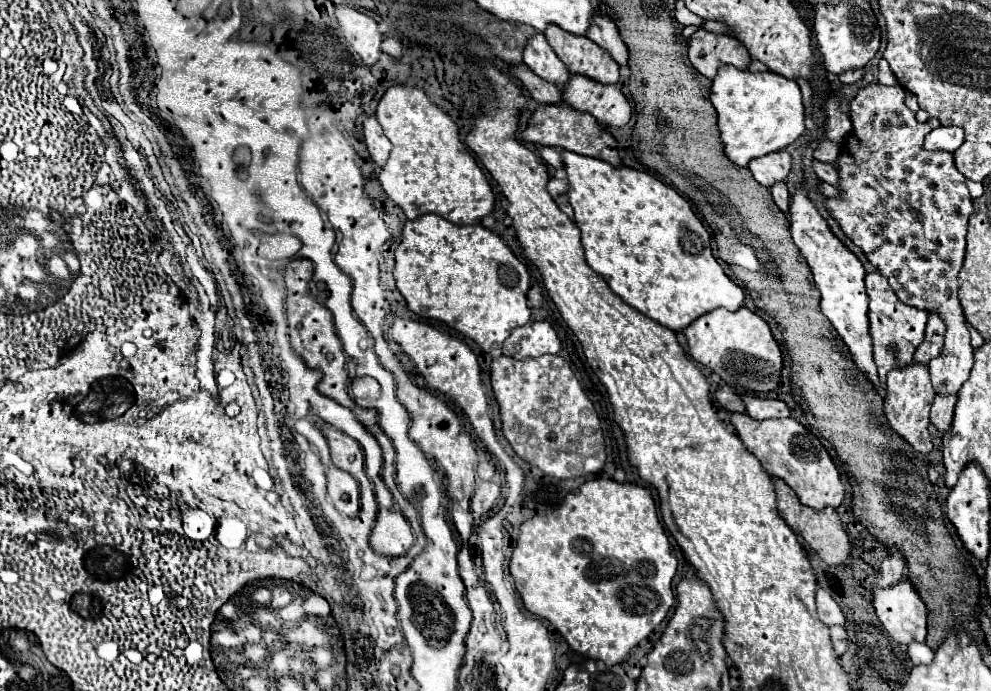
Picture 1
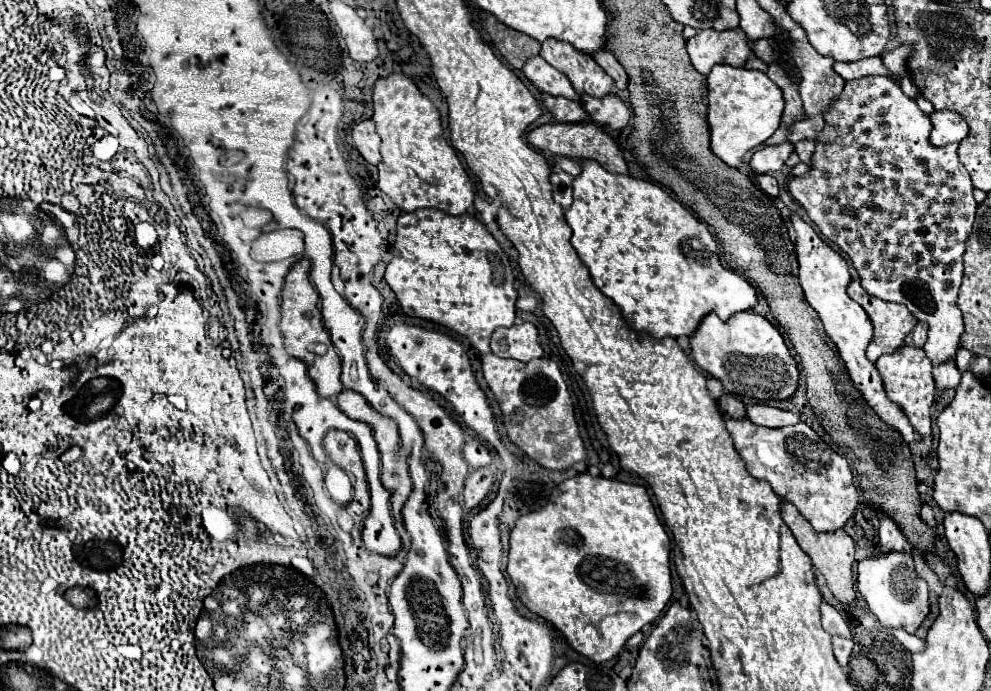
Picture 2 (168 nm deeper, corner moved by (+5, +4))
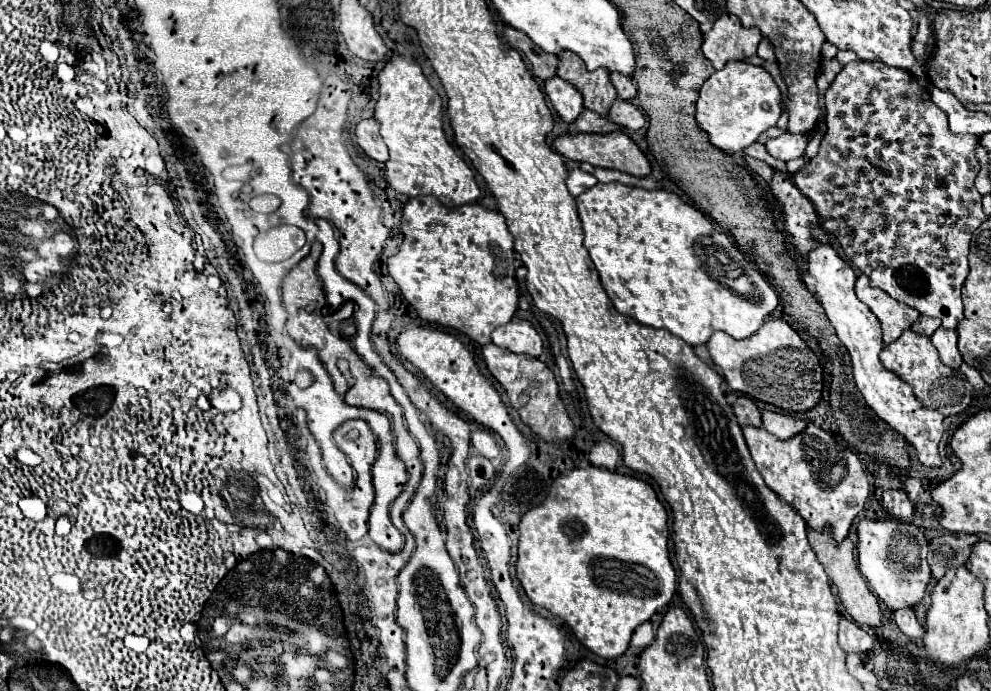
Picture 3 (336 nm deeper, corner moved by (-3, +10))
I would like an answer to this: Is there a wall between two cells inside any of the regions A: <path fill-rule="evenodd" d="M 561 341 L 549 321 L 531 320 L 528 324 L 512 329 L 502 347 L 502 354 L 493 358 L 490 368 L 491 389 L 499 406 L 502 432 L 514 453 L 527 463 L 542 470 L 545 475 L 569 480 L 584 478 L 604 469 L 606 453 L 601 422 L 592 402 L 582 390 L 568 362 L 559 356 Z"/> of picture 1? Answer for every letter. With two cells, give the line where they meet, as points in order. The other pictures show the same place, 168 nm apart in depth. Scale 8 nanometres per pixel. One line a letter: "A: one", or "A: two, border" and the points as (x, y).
A: two, border (503, 354), (514, 358), (536, 357), (546, 353), (558, 354)

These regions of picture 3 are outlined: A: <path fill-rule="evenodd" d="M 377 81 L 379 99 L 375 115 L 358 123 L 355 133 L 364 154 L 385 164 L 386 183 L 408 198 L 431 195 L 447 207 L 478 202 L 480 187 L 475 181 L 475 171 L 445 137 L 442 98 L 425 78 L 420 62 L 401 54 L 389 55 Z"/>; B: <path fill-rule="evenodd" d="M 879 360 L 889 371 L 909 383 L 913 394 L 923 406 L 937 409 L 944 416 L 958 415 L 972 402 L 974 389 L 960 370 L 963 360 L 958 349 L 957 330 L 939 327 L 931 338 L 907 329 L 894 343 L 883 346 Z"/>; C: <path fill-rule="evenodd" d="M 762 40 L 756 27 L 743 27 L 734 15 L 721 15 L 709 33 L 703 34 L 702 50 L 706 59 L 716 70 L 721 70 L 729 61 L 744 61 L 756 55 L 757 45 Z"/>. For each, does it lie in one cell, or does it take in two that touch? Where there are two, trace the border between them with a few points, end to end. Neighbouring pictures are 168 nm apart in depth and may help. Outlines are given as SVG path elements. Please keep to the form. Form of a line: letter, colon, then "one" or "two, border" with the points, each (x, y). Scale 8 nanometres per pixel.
A: two, border (371, 118), (378, 123), (380, 136), (387, 148), (389, 157), (385, 163)
B: two, border (931, 338), (930, 342), (939, 357), (952, 368), (959, 369)
C: one

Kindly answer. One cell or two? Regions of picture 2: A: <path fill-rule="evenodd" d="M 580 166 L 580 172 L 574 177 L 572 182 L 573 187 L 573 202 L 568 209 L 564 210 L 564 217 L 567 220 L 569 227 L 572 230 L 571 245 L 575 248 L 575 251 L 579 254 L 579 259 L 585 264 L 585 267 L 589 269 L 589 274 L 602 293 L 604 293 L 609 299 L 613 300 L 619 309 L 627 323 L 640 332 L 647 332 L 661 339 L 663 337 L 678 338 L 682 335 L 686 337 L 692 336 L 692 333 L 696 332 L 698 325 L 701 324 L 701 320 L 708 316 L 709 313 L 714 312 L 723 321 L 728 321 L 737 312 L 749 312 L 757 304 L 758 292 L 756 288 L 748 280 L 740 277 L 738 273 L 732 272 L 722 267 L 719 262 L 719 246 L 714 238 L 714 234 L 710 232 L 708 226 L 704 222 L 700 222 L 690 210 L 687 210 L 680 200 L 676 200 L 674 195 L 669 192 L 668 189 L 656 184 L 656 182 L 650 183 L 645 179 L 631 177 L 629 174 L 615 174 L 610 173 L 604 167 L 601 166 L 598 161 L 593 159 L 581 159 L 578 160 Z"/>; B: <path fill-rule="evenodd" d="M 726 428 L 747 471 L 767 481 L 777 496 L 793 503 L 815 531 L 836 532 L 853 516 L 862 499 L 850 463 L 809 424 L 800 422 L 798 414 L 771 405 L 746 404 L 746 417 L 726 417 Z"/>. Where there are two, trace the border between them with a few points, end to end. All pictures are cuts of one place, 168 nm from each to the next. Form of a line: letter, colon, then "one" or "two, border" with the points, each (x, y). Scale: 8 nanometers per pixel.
A: one
B: two, border (746, 415), (754, 423), (769, 427), (779, 427), (799, 422)

